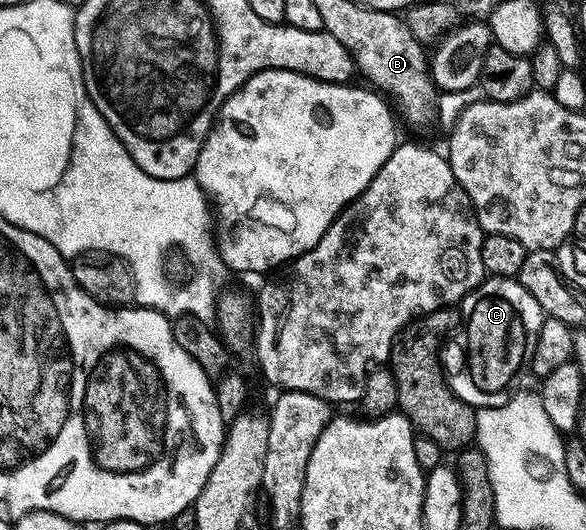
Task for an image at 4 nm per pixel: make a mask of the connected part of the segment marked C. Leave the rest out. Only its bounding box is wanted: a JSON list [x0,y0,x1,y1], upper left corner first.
[442,276,543,410]

